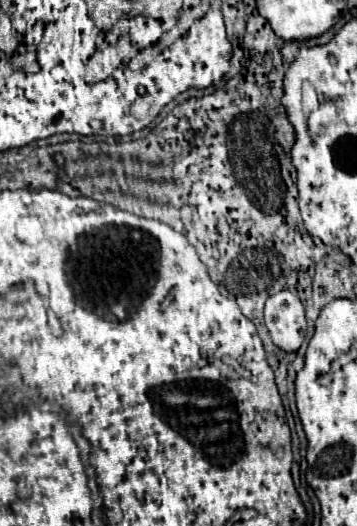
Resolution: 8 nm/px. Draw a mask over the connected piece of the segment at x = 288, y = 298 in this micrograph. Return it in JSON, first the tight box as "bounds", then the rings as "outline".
{"bounds":[265,290,307,352],"outline":[[[281,290],[265,302],[265,326],[275,346],[285,352],[297,352],[307,330],[305,308],[289,290]]]}

